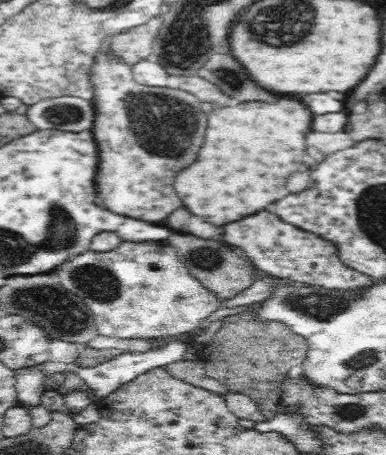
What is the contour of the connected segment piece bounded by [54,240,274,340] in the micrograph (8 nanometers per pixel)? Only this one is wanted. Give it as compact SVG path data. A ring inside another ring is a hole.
M122 242L114 250L94 252L92 250L74 256L54 270L58 284L72 296L77 296L93 316L97 332L107 338L127 340L150 340L168 338L191 332L218 310L238 308L238 306L254 306L260 302L274 285L256 280L246 290L238 294L222 298L213 296L196 277L190 275L189 268L172 244L164 242Z

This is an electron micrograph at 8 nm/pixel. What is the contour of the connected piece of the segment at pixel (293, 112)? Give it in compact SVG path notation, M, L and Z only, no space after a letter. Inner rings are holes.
M280 100L280 104L266 102L246 102L232 108L216 108L208 114L204 142L196 152L196 158L190 166L178 170L174 174L174 192L182 200L182 206L202 222L220 228L224 224L242 220L244 216L252 216L264 210L270 202L284 198L280 192L284 190L286 178L294 172L296 164L302 160L304 152L304 134L308 132L310 114L294 100Z

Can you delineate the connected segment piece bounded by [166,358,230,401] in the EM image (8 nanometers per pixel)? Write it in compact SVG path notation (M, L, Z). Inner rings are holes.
M194 359L193 361L178 360L166 365L166 369L174 376L197 386L198 388L207 390L218 395L226 401L228 398L229 390L226 385L219 382L218 377L209 376L205 373L206 363Z

